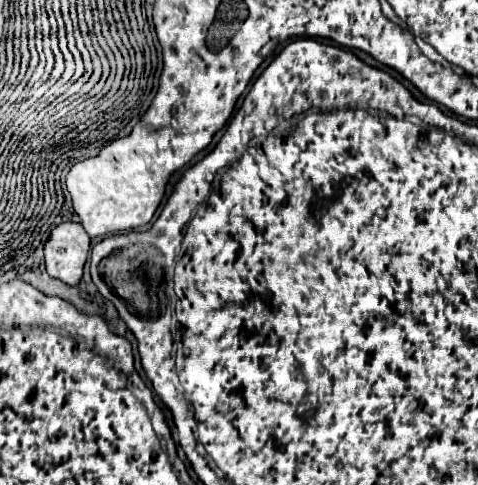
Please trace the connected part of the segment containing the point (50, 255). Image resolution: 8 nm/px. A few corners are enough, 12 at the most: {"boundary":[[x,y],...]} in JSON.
{"boundary":[[61,223],[45,243],[47,273],[77,285],[89,255],[79,223]]}

